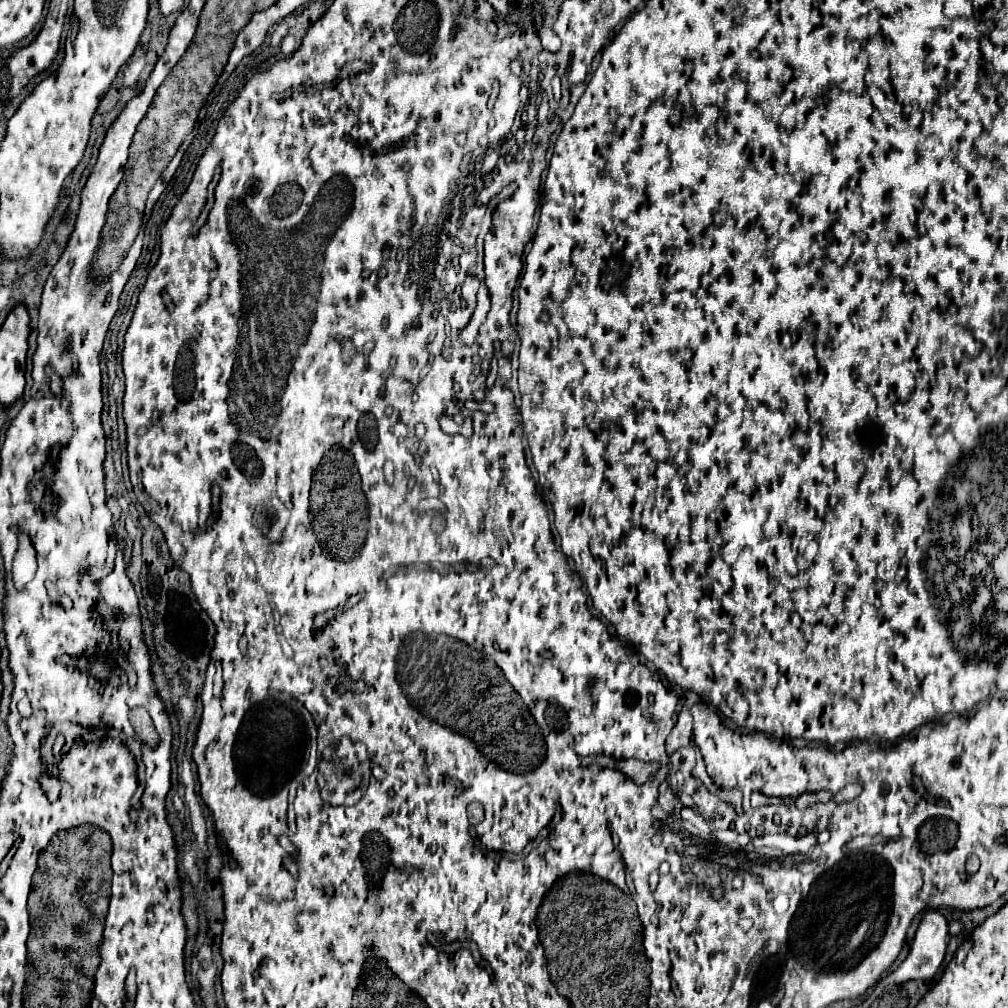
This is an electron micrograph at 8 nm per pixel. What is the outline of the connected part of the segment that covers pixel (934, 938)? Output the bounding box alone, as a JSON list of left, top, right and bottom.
[892,910,948,983]

